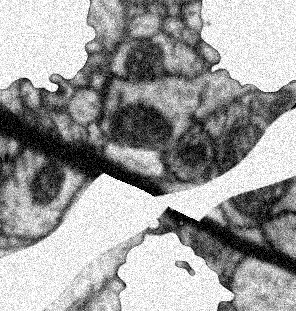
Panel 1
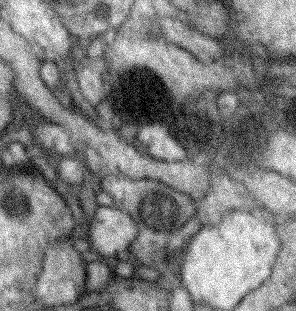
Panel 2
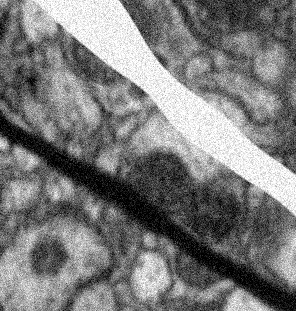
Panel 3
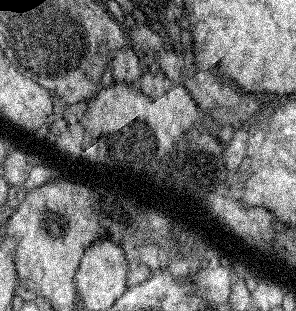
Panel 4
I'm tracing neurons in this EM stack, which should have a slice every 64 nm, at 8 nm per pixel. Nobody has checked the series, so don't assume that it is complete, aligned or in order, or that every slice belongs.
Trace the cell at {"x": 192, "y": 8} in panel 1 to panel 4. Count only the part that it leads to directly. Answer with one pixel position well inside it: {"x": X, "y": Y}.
{"x": 145, "y": 39}

